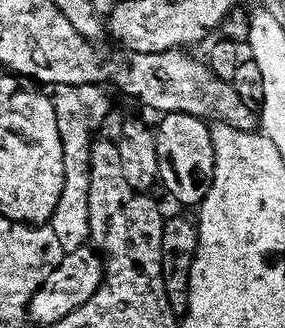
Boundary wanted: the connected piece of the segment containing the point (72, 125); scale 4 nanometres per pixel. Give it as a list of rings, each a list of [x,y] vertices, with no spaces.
[[[98,83],[90,85],[58,85],[50,94],[54,105],[54,117],[58,117],[58,137],[62,137],[62,197],[58,209],[54,209],[50,226],[58,237],[58,245],[65,251],[73,251],[89,242],[90,233],[90,153],[94,142],[92,127],[96,127],[108,115],[108,95]]]

